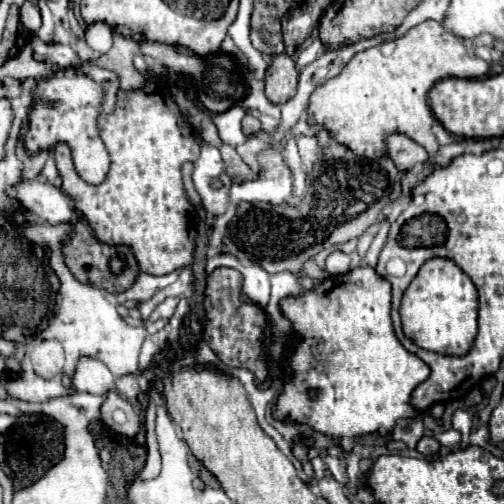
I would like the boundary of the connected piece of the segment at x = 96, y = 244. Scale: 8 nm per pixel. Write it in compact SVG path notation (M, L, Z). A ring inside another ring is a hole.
M84 216L78 218L78 222L76 222L76 226L72 228L68 240L64 240L62 252L64 252L64 260L66 260L68 268L70 268L70 272L72 272L82 284L92 284L92 286L96 286L96 288L106 288L106 290L112 292L112 294L118 294L118 292L128 290L128 288L134 284L134 280L136 280L138 272L140 272L140 270L138 270L138 264L136 264L136 258L132 256L132 252L130 252L126 246L114 246L114 244L104 244L104 242L100 242L100 240L94 236L94 232L90 232L90 224L88 224L88 220L86 220ZM116 252L126 258L126 270L124 270L122 274L118 274L118 276L114 276L114 274L110 272L110 268L108 268L108 260L110 260Z

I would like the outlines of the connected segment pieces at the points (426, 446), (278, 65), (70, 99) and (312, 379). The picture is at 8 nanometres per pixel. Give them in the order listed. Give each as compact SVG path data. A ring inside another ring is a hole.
M424 436L424 438L418 442L418 452L424 454L424 456L434 456L438 450L440 450L440 442L438 442L436 438Z
M278 54L266 70L266 96L272 104L284 104L296 94L298 70L288 54Z
M56 74L48 80L38 82L34 98L38 98L40 102L34 104L30 112L30 126L24 138L28 152L36 154L40 150L56 146L56 142L66 142L72 148L80 178L90 184L100 184L110 168L108 152L98 134L98 116L104 100L102 86L84 74Z
M356 266L356 268L350 268L344 276L332 276L326 286L322 288L330 288L328 292L322 292L320 288L312 288L300 296L286 296L282 302L280 302L280 312L284 314L284 318L288 318L292 322L292 328L298 336L298 344L294 346L294 350L288 352L288 358L286 358L286 372L284 372L284 386L282 386L282 392L278 396L278 402L274 404L272 412L274 412L274 418L276 420L282 420L282 422L296 422L296 424L304 424L308 428L314 428L316 432L324 434L324 436L330 436L334 438L340 448L344 452L350 452L354 448L354 442L356 438L364 436L364 434L378 434L378 436L388 436L392 434L392 428L394 424L400 420L400 418L416 418L424 412L412 408L412 392L418 384L422 384L428 376L430 376L430 368L412 352L408 352L400 340L396 338L394 334L394 328L392 328L392 320L390 320L390 298L392 298L392 286L386 278L382 278L376 268L372 266Z

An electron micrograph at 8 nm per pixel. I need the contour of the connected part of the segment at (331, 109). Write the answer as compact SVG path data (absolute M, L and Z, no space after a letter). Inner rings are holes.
M428 20L406 36L358 52L344 70L316 88L310 96L308 122L322 124L336 142L344 144L360 158L386 156L386 138L404 134L426 146L430 154L438 152L438 140L432 134L434 114L428 104L428 92L440 78L482 78L490 64L468 50L460 38L452 36L440 22Z

